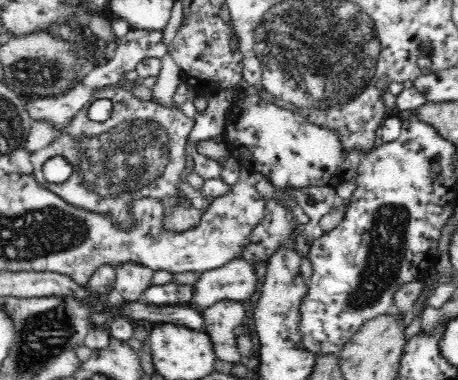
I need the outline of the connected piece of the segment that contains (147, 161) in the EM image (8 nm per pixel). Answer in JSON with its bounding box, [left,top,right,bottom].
[30,85,201,233]

